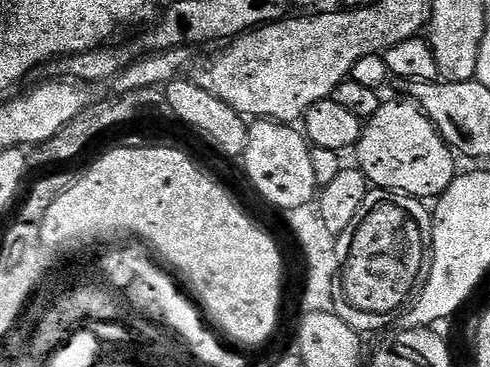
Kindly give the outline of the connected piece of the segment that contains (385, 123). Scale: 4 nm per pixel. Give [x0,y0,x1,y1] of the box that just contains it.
[357,98,457,202]

